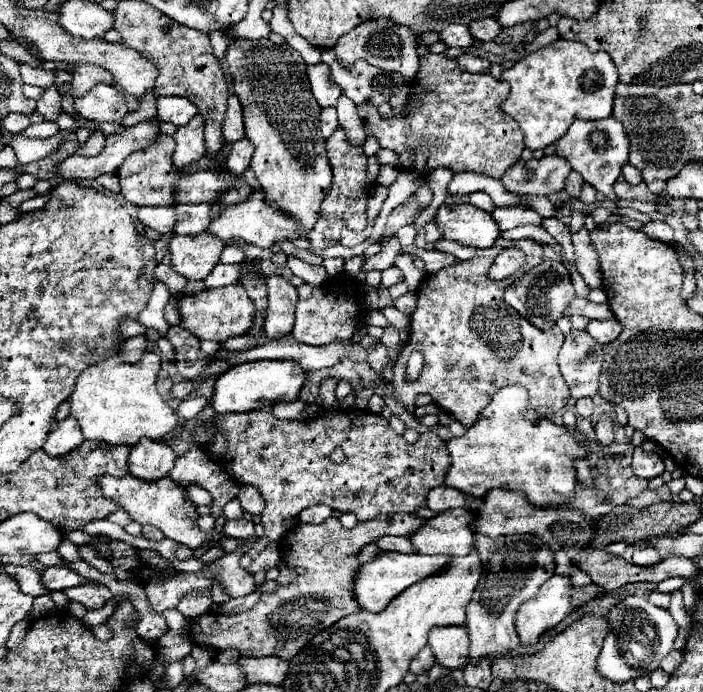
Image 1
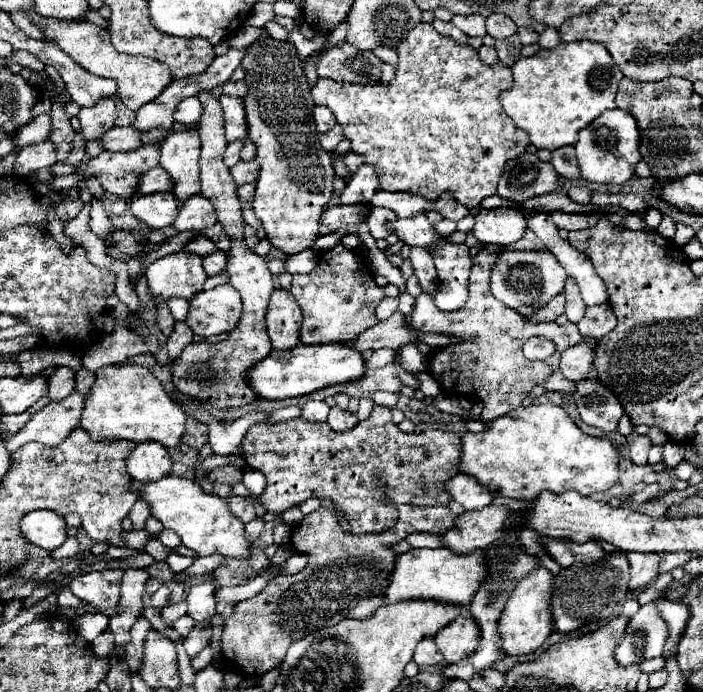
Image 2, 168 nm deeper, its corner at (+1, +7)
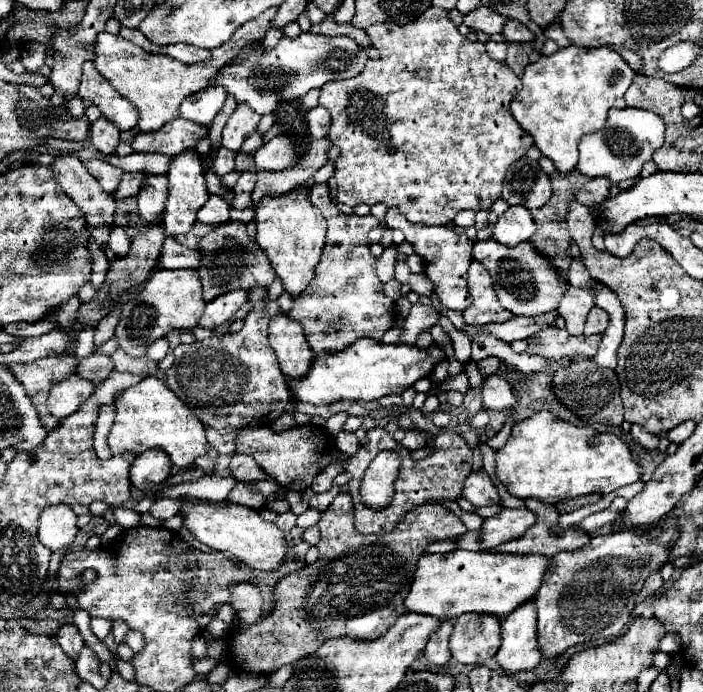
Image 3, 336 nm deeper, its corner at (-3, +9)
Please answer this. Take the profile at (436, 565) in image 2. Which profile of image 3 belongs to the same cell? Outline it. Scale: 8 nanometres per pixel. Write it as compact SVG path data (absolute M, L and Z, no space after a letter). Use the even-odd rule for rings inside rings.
M456 549L454 553L428 553L418 559L404 607L414 613L436 615L440 619L452 619L468 611L504 617L520 603L534 599L548 565L550 559L542 555L504 555L494 551L462 549Z

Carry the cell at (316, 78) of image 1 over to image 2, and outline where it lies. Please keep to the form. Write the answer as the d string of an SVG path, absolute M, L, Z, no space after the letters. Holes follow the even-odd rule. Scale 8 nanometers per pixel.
M418 23L408 37L398 43L396 53L400 61L396 75L388 85L354 85L318 79L312 87L314 105L328 107L342 127L344 137L350 141L350 151L362 155L366 165L376 167L380 191L414 193L428 201L436 201L448 191L458 203L468 209L478 209L484 197L496 193L506 161L522 155L526 145L530 145L528 133L514 125L498 99L500 93L512 85L510 67L500 61L490 67L484 65L476 49L468 43L456 43L454 39L440 35L430 23Z

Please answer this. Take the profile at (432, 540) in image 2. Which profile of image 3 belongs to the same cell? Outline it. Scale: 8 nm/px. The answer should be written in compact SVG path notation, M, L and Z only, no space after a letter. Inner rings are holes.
M468 531L462 537L458 537L454 543L456 543L458 549L472 549L472 551L476 551L476 549L480 549L478 547L478 531Z

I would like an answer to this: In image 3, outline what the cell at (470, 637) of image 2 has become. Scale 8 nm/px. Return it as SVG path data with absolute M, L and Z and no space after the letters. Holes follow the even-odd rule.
M466 613L454 619L454 631L450 635L452 657L464 665L482 665L494 657L500 647L500 619L496 615L474 615Z

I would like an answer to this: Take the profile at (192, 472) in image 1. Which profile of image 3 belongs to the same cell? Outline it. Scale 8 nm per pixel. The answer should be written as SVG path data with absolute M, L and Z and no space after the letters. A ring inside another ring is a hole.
M234 453L232 461L230 461L230 471L232 471L232 477L236 477L240 481L256 481L256 479L268 477L264 473L264 469L252 457L240 455L240 453Z

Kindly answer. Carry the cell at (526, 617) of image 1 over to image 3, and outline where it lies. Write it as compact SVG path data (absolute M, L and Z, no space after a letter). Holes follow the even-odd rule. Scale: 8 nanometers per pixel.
M526 601L512 613L502 617L502 645L496 653L496 661L504 671L524 671L534 669L540 659L538 647L538 625L536 625L536 605Z

